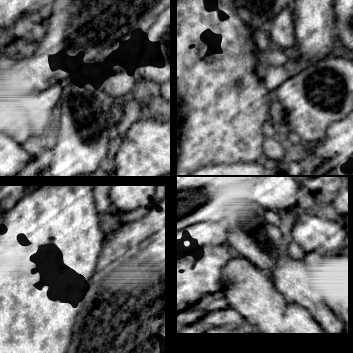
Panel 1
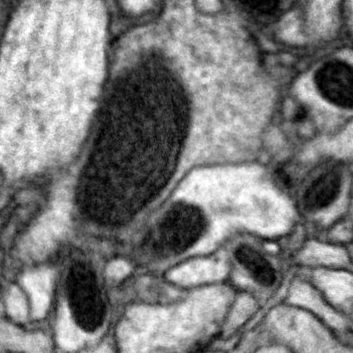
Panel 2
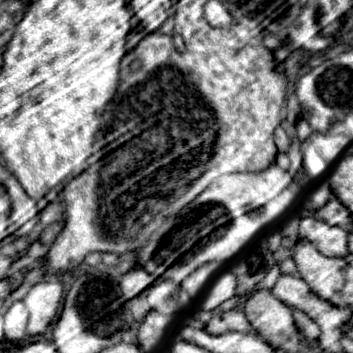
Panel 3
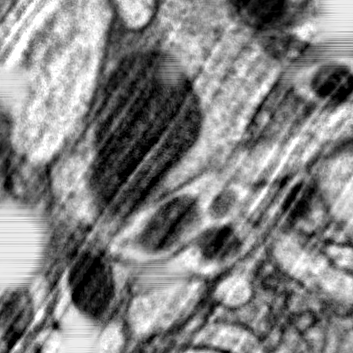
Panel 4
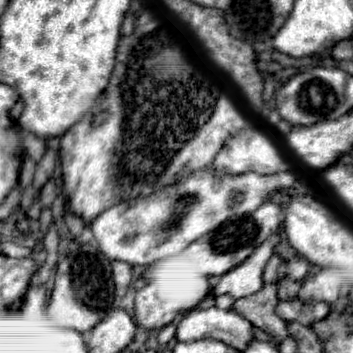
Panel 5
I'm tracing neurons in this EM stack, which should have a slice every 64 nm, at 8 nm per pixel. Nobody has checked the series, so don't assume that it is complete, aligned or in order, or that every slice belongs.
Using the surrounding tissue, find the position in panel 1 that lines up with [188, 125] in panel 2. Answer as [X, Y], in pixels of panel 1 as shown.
[189, 128]

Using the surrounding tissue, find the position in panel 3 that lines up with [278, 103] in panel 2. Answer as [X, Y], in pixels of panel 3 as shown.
[283, 109]

